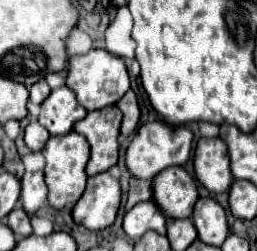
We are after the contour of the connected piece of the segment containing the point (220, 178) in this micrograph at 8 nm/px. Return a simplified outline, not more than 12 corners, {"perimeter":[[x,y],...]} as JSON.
{"perimeter":[[201,137],[195,175],[211,193],[233,183],[223,139]]}

